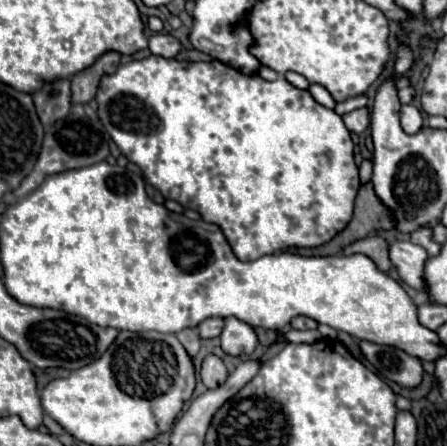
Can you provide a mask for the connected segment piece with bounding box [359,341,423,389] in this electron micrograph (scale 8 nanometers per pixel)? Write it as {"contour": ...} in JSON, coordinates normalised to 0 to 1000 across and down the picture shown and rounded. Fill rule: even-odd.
{"contour":[[[803,765],[803,778],[821,809],[870,854],[893,859],[897,868],[933,868],[946,850],[946,823],[933,800],[911,796],[897,783],[861,778],[826,765]]]}

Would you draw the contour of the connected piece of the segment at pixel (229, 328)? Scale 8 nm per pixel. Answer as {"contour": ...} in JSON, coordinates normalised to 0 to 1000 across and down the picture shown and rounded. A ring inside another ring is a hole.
{"contour":[[[508,711],[494,742],[494,783],[521,800],[557,800],[575,778],[575,747],[548,720],[530,711]]]}

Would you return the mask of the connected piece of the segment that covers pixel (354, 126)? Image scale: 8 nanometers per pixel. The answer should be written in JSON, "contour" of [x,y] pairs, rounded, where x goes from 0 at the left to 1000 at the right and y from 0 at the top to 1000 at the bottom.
{"contour":[[[805,242],[765,260],[772,283],[785,298],[810,298],[828,280],[828,256],[819,242]]]}

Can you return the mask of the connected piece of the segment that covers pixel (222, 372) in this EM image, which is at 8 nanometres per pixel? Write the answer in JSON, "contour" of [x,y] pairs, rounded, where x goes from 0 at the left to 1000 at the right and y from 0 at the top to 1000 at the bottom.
{"contour":[[[481,796],[459,800],[445,841],[450,841],[450,854],[454,854],[454,863],[463,872],[481,872],[481,868],[499,863],[499,854],[508,854],[508,845],[512,845],[499,809],[490,800],[481,800]]]}

